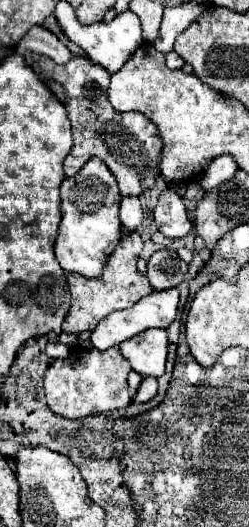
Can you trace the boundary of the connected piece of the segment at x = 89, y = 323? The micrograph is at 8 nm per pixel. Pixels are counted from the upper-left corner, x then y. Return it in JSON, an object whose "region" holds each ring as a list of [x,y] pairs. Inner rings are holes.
{"region":[[[129,236],[129,238],[121,238],[119,246],[111,252],[103,274],[99,278],[83,278],[79,274],[67,274],[67,282],[73,294],[71,300],[71,310],[67,314],[67,318],[63,320],[63,332],[65,334],[81,334],[81,332],[93,332],[95,326],[109,316],[115,310],[123,310],[123,308],[131,308],[133,304],[137,304],[141,298],[149,296],[153,292],[147,276],[139,274],[135,268],[135,262],[139,260],[139,254],[143,250],[143,240],[141,236]]]}

